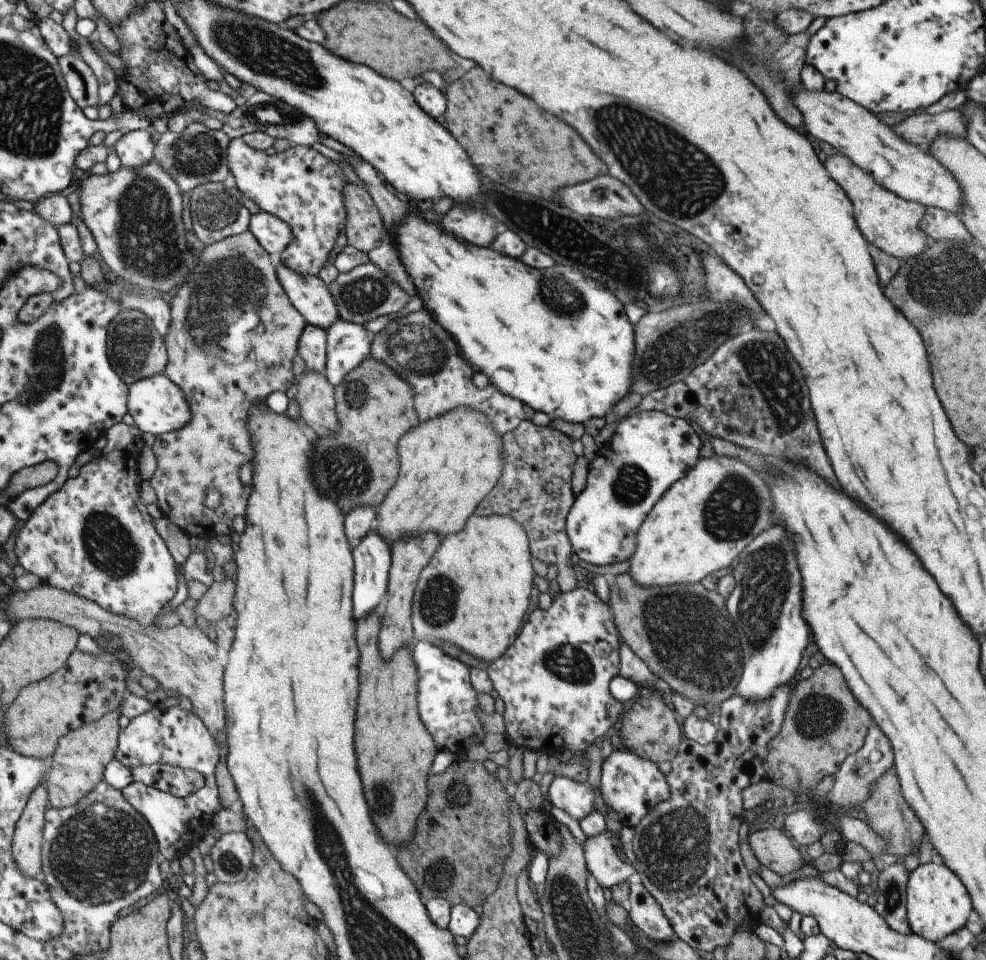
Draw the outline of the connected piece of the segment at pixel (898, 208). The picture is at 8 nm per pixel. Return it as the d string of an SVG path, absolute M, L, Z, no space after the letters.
M832 153L826 158L824 168L828 174L844 188L844 192L854 202L854 216L856 222L864 234L864 238L880 248L882 252L900 258L910 258L920 254L928 246L929 238L920 228L921 218L926 207L919 202L909 201L890 189L878 184L864 169L854 164L847 156L840 153Z

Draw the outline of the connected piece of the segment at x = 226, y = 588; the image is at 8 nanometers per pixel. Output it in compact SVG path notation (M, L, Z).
M226 577L224 582L213 581L208 592L199 599L196 615L212 622L233 616L232 606L235 580Z

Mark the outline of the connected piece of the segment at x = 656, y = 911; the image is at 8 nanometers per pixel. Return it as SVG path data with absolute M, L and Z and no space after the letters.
M631 884L629 917L651 941L661 943L676 938L674 929L663 913L658 901L641 884Z

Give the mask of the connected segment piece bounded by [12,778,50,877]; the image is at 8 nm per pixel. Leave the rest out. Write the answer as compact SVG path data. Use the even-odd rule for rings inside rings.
M46 778L31 792L26 808L16 823L13 857L29 877L41 877L45 812L49 804Z

